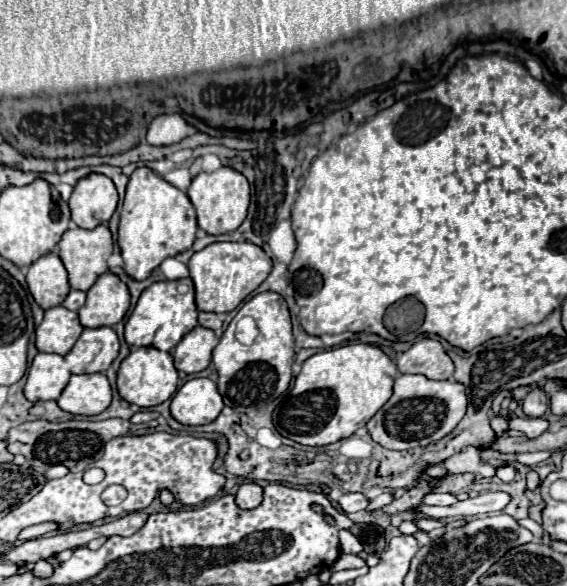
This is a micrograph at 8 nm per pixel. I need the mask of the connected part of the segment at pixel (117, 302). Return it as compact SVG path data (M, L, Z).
M106 271L88 289L86 303L80 307L80 323L84 327L110 327L124 319L130 307L130 291L118 275Z

